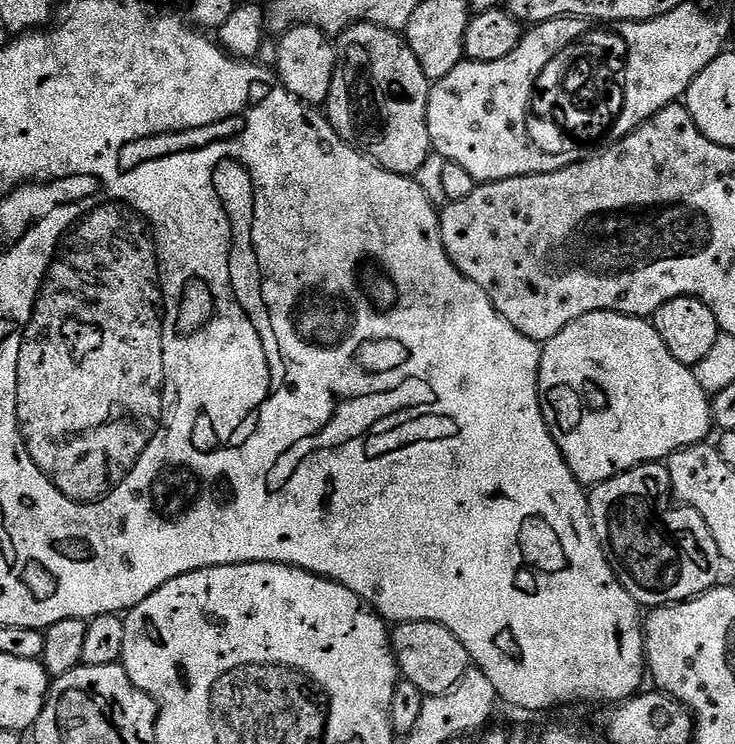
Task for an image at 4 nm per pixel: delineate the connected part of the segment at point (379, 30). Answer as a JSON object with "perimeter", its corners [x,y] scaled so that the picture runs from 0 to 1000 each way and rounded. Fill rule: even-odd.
{"perimeter":[[[479,32],[460,50],[454,105],[444,155],[452,172],[478,199],[486,199],[517,226],[543,237],[565,238],[569,223],[589,208],[582,173],[582,126],[585,110],[569,89],[569,78],[558,67],[554,52],[543,43],[532,43],[513,32]]]}

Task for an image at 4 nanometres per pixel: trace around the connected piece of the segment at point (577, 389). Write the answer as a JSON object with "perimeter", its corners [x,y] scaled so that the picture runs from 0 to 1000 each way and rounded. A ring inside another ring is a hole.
{"perimeter":[[[804,419],[792,422],[770,444],[754,449],[754,454],[739,458],[735,474],[735,544],[737,546],[737,562],[759,599],[765,605],[765,616],[776,626],[781,642],[796,653],[810,653],[846,637],[859,629],[867,629],[869,624],[890,624],[907,620],[909,614],[922,605],[937,602],[946,597],[959,595],[965,590],[963,579],[970,579],[969,540],[966,530],[950,519],[950,508],[946,499],[937,491],[922,487],[912,470],[906,470],[906,460],[895,454],[895,444],[880,429],[868,425],[848,425],[844,419]]]}

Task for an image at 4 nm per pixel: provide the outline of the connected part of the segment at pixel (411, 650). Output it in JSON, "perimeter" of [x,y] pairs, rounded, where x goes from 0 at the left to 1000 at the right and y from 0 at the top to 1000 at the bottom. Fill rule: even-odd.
{"perimeter":[[[593,837],[540,840],[531,859],[546,910],[569,922],[571,930],[581,935],[595,935],[612,927],[642,892],[629,863],[607,841]]]}

